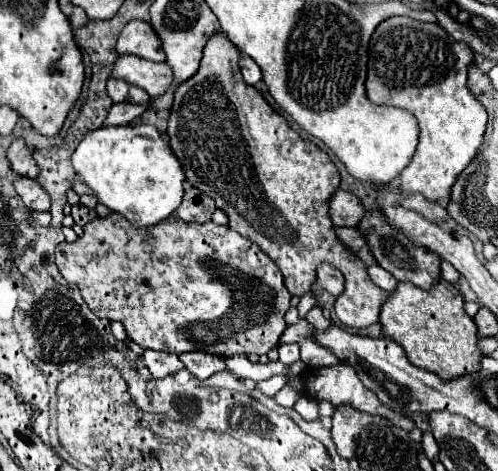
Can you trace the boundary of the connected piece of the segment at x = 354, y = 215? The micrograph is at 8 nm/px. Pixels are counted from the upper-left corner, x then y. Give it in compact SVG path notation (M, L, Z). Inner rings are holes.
M336 191L328 199L328 217L336 227L356 227L366 209L358 201L356 195L346 191Z

